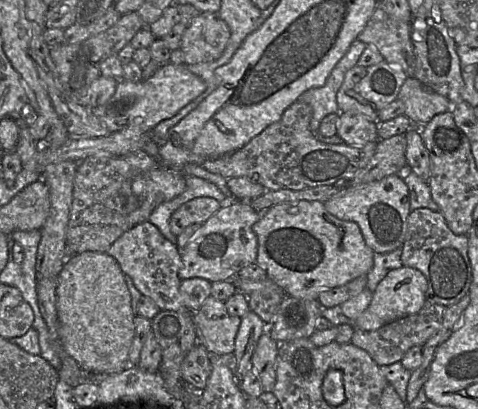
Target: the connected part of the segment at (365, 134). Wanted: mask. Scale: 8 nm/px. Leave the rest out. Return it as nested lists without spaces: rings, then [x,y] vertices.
[[[340,112],[337,135],[347,145],[363,146],[367,142],[379,140],[378,123],[364,118],[362,115]]]

